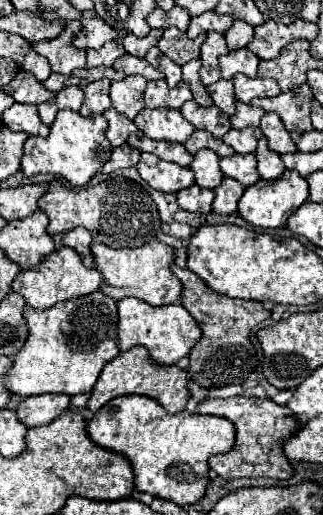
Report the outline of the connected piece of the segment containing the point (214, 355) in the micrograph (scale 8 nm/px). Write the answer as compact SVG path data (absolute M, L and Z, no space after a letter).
M173 264L171 270L183 284L181 304L189 310L189 314L203 330L201 342L189 354L191 366L187 368L187 372L191 372L191 378L203 388L243 384L257 366L257 352L249 338L251 330L265 322L271 316L271 310L267 310L265 304L255 300L233 300L229 296L215 294L197 274L187 268L179 268Z

